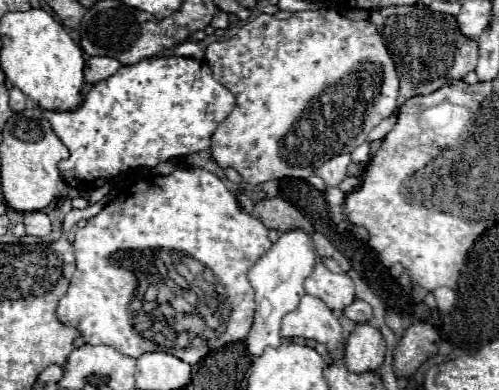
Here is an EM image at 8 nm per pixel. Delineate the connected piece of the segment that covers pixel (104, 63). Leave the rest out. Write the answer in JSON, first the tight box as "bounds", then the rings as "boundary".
{"bounds":[85,57,121,85],"boundary":[[[89,57],[87,65],[85,65],[85,79],[87,79],[87,83],[95,85],[95,83],[111,77],[119,67],[121,67],[121,63],[113,57]]]}

